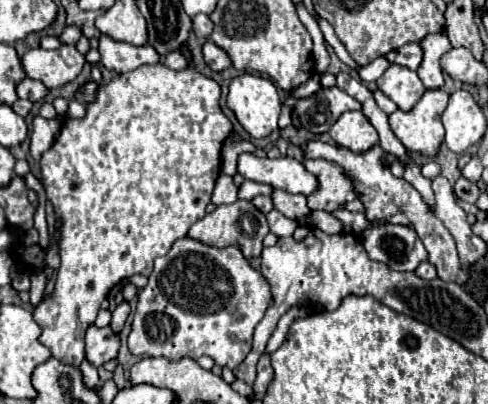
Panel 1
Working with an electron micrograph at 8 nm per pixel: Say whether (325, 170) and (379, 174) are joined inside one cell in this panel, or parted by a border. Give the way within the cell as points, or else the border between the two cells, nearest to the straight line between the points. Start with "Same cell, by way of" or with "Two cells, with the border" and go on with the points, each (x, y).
Two cells, with the border (307, 158), (326, 159), (343, 167), (346, 174), (353, 180), (355, 191), (360, 195), (359, 198)

